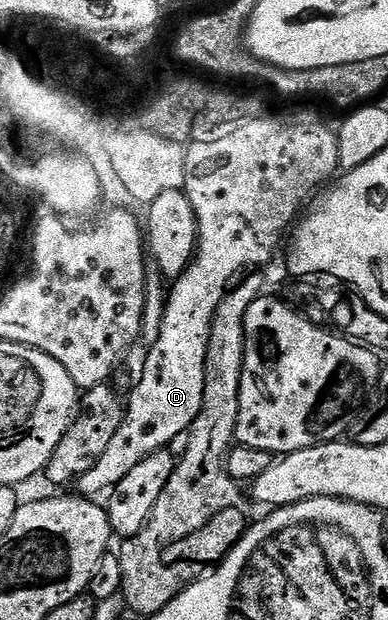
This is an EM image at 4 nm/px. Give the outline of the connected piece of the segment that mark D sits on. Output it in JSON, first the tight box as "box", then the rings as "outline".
{"box":[78,113,339,499],"outline":[[[291,113],[288,117],[268,115],[238,122],[222,131],[224,133],[211,133],[200,141],[192,140],[186,146],[182,190],[189,203],[193,203],[193,215],[197,215],[199,238],[195,241],[195,256],[187,270],[174,278],[172,285],[175,286],[172,289],[170,286],[166,294],[161,335],[157,335],[157,343],[153,343],[153,351],[149,351],[149,359],[145,359],[145,371],[141,371],[138,381],[130,386],[131,398],[126,398],[123,422],[121,427],[117,427],[117,435],[113,435],[109,447],[105,447],[105,455],[101,455],[101,459],[97,459],[97,463],[79,477],[78,492],[88,499],[98,498],[98,493],[106,494],[114,489],[125,475],[129,475],[129,471],[133,471],[133,467],[137,467],[137,463],[141,463],[141,459],[149,459],[149,455],[166,450],[170,441],[177,440],[179,436],[180,440],[190,430],[197,415],[201,415],[205,399],[209,331],[213,315],[217,315],[217,307],[221,307],[221,299],[225,299],[227,292],[244,274],[259,271],[262,265],[274,259],[283,236],[285,241],[305,206],[336,176],[339,169],[336,130],[319,121],[315,113]]]}

